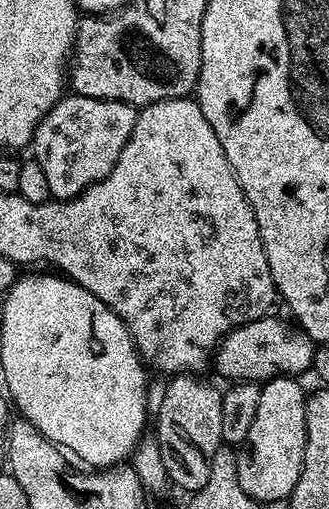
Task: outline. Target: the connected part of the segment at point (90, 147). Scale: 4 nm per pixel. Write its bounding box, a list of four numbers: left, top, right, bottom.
[29,94,136,200]

